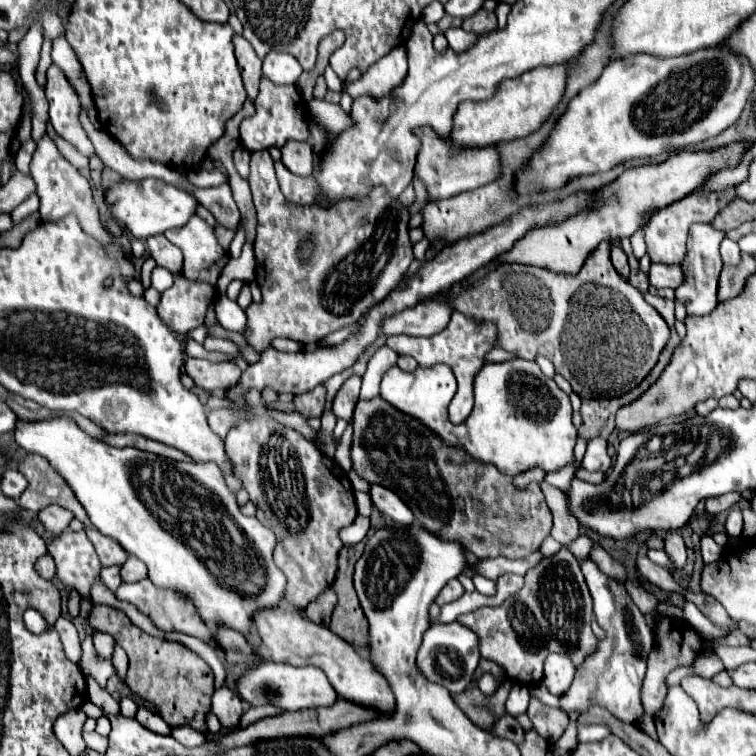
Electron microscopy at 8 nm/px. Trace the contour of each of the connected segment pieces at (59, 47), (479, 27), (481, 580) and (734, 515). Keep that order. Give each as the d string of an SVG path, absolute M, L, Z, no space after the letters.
M59 36L59 40L53 40L53 50L51 50L51 58L53 58L53 64L59 66L63 70L63 74L67 74L69 78L69 84L75 88L81 104L85 108L93 106L93 100L91 100L91 86L87 84L87 78L83 74L83 68L73 52L73 48L69 46L69 42L65 40L65 36Z
M481 8L475 16L469 16L467 20L463 20L463 30L473 34L485 34L495 28L497 28L495 12L485 12L485 8Z
M476 574L473 578L473 583L476 590L486 596L492 596L496 592L496 581L489 580L479 574Z
M735 508L735 510L729 512L729 516L725 520L725 532L727 532L727 536L731 536L731 538L739 536L741 534L741 526L743 526L741 512L739 512L739 508Z

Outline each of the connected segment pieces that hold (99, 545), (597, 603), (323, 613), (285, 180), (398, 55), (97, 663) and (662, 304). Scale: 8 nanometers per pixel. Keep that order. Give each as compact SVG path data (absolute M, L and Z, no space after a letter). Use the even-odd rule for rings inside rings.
M89 528L87 536L93 542L95 552L97 552L97 556L99 556L99 560L101 560L103 566L121 566L127 560L127 552L113 538L103 536L95 528Z
M591 556L583 560L581 568L589 592L593 596L593 612L597 624L603 628L605 638L597 640L595 652L589 654L587 660L577 668L571 688L563 696L559 696L559 708L565 714L583 714L591 706L601 706L621 722L637 726L645 714L641 704L641 686L643 676L647 672L647 656L653 648L653 630L649 628L641 610L631 600L623 580L611 578L601 572L601 568L591 560Z
M329 588L329 590L323 592L315 602L311 602L311 604L305 608L305 612L307 612L307 616L309 616L313 622L317 622L317 624L321 624L321 626L329 626L327 622L331 620L331 612L333 612L335 602L337 602L337 596L335 596L335 592Z
M275 162L277 178L281 184L281 192L287 200L297 204L315 204L317 202L317 186L315 180L293 176L293 172L287 172L287 168L281 162Z
M399 46L399 48L393 48L379 62L375 62L371 68L367 68L367 72L361 74L359 80L343 84L343 90L351 98L357 98L361 94L383 96L391 88L401 84L405 74L407 74L407 54L405 54L405 48Z
M89 614L85 616L85 622L83 622L83 628L85 628L85 640L83 640L83 658L81 658L81 668L87 676L95 678L99 682L101 688L105 688L107 684L107 678L113 676L113 666L109 660L95 660L95 650L93 650L93 634L95 634L95 628L91 628L91 622L89 622Z
M649 292L645 294L645 300L667 320L667 324L673 328L675 326L675 302L673 300L665 300L659 296L651 296Z

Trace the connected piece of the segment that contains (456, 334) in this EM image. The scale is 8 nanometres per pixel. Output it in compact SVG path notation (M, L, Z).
M453 312L451 322L447 324L447 328L443 332L437 332L429 338L415 338L415 336L389 336L387 338L387 346L391 350L395 350L397 354L409 354L415 356L419 366L433 366L437 362L449 362L449 366L455 372L457 378L458 389L451 401L449 408L449 418L453 424L461 424L473 408L473 380L475 374L481 370L483 366L483 356L493 348L491 344L495 342L495 326L493 324L475 324L469 318L465 318L461 312Z

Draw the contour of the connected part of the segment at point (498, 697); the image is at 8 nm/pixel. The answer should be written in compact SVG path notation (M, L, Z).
M505 680L499 690L491 696L485 696L479 688L467 688L459 694L453 694L453 700L457 706L467 714L467 718L477 724L479 728L489 728L499 716L503 716L503 704L507 700L507 694L511 690L513 682Z

